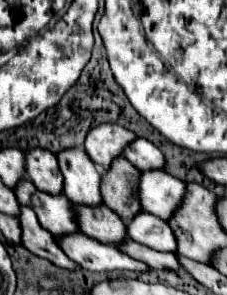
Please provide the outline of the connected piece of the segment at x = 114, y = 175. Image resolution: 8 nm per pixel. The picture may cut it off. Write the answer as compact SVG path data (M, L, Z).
M115 158L111 168L103 174L101 182L103 202L125 222L129 222L133 214L143 212L137 196L139 178L141 170L137 170L131 162L127 162L127 158Z

